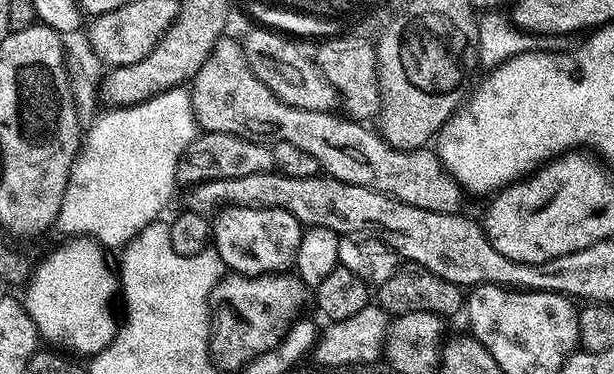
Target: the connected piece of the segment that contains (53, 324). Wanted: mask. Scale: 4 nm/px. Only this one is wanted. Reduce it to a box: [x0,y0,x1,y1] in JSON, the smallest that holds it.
[22,237,118,357]

